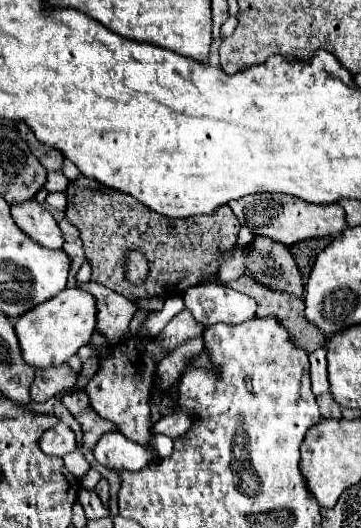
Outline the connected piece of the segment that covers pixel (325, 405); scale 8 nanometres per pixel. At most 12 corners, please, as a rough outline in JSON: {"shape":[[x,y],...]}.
{"shape":[[331,393],[319,395],[317,403],[323,417],[341,417]]}

